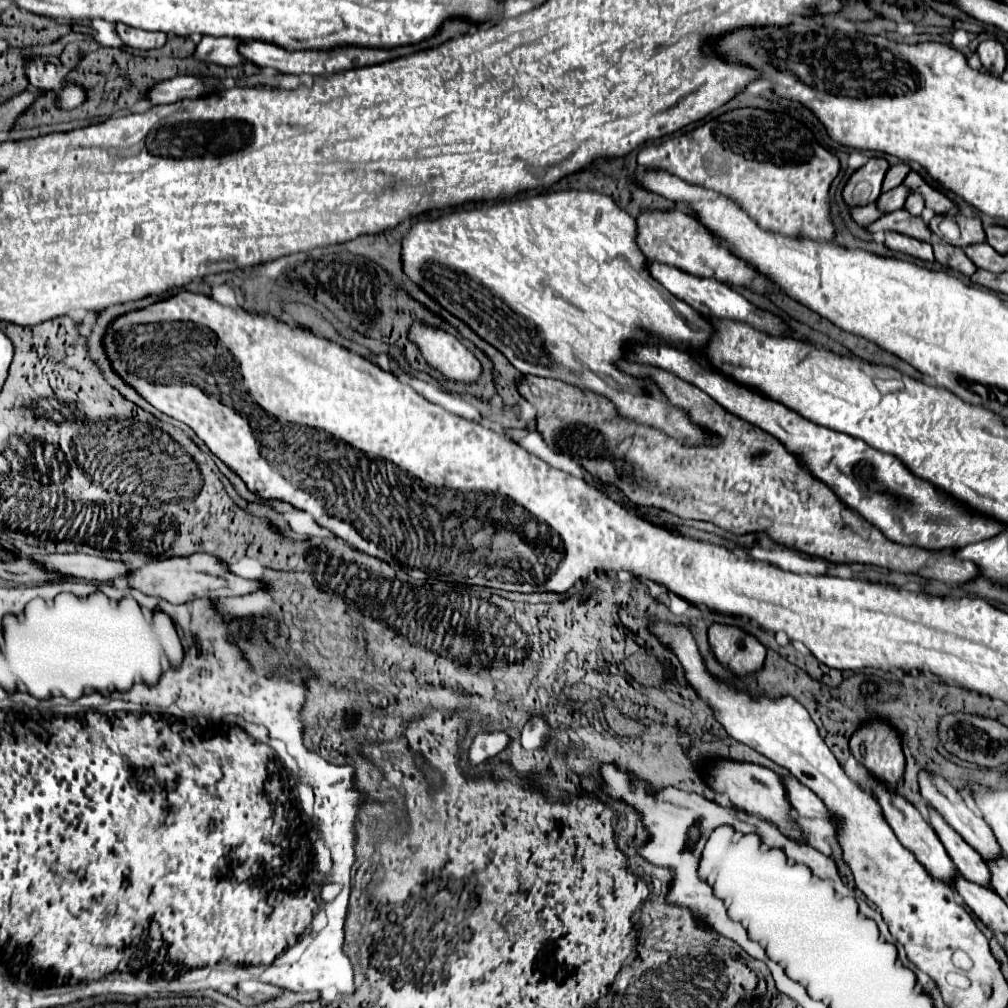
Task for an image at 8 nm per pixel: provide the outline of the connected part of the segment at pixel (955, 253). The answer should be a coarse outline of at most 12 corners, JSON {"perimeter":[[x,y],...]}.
{"perimeter":[[934,243],[936,261],[966,277],[976,265],[960,247]]}

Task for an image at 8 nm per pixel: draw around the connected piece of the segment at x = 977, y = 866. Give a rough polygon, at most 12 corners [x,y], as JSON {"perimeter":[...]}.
{"perimeter":[[930,809],[930,825],[960,875],[992,889],[990,871],[942,815]]}

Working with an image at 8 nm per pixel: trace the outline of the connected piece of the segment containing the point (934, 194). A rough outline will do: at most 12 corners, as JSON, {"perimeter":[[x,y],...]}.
{"perimeter":[[928,183],[918,187],[926,207],[938,215],[950,213],[954,201]]}

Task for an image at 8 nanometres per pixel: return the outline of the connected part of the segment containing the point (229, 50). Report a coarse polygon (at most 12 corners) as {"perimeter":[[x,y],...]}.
{"perimeter":[[204,35],[202,61],[240,65],[238,39]]}

